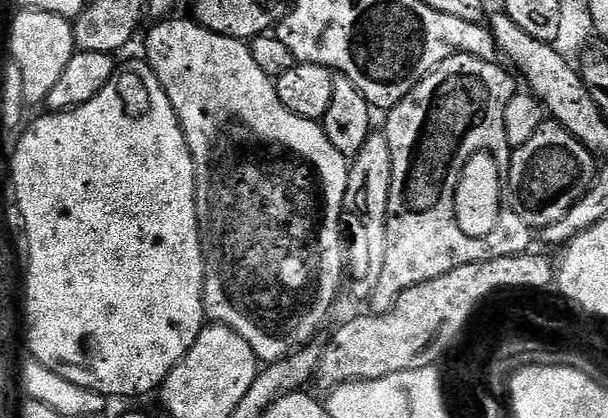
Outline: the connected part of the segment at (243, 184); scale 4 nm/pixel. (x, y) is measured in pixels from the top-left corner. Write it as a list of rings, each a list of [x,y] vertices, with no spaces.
[[[162,19],[150,29],[150,34],[146,37],[146,54],[144,60],[147,65],[152,67],[152,71],[156,75],[156,79],[160,79],[160,87],[164,87],[164,95],[168,95],[168,103],[172,103],[172,111],[176,111],[176,119],[180,123],[180,127],[184,131],[184,139],[188,143],[188,151],[192,151],[192,163],[194,164],[194,174],[196,175],[196,207],[198,208],[198,230],[202,236],[202,258],[206,264],[206,282],[204,283],[204,291],[202,292],[202,301],[206,304],[206,316],[211,322],[227,325],[232,331],[236,331],[236,335],[241,335],[248,342],[248,347],[252,347],[254,354],[258,356],[259,362],[269,363],[282,360],[297,349],[305,349],[307,345],[315,340],[314,336],[322,329],[322,324],[330,317],[330,308],[334,305],[334,300],[338,297],[338,288],[344,285],[344,195],[348,187],[348,175],[350,174],[350,165],[348,159],[344,155],[340,155],[340,151],[336,151],[336,147],[332,147],[332,143],[328,143],[328,135],[322,130],[321,124],[316,121],[309,121],[300,115],[296,115],[292,111],[288,111],[288,107],[284,107],[284,103],[280,103],[280,95],[278,94],[278,86],[268,76],[264,75],[264,71],[260,71],[260,67],[256,64],[256,59],[252,59],[250,54],[250,46],[245,41],[237,41],[231,37],[224,35],[216,35],[212,31],[208,31],[203,25],[198,24],[193,19],[187,21],[170,21],[174,19]]]

